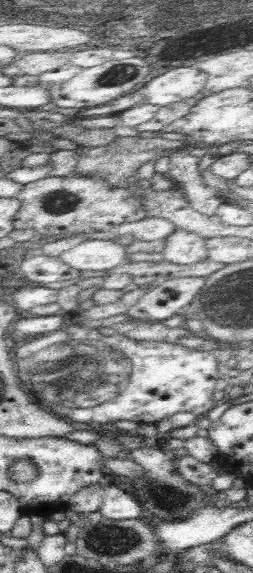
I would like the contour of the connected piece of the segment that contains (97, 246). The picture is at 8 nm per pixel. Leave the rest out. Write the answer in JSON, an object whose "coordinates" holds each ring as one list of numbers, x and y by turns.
{"coordinates":[[88,239,58,257,76,270,98,274,122,264,126,254,126,247,114,240]]}

